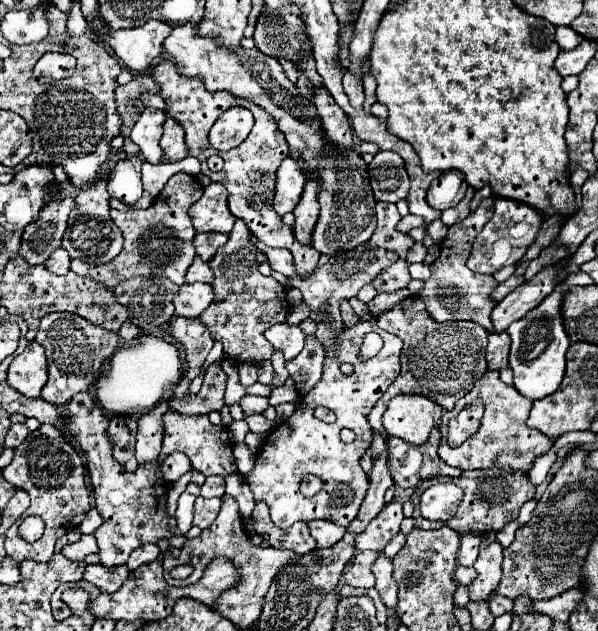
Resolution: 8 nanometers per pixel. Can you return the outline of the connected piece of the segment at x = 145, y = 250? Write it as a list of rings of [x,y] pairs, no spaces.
[[[180,172],[168,180],[166,188],[160,192],[160,196],[156,198],[156,202],[150,208],[126,210],[126,212],[110,210],[114,224],[120,228],[120,232],[124,236],[122,252],[108,264],[98,264],[98,266],[92,266],[84,260],[74,258],[70,270],[78,272],[82,276],[90,276],[94,280],[102,280],[102,284],[108,284],[110,288],[114,288],[118,282],[134,278],[134,276],[160,276],[160,274],[170,278],[174,284],[182,286],[186,268],[190,268],[190,264],[196,256],[196,250],[194,250],[196,230],[190,222],[188,208],[202,196],[202,192],[204,192],[204,188],[196,178]]]

